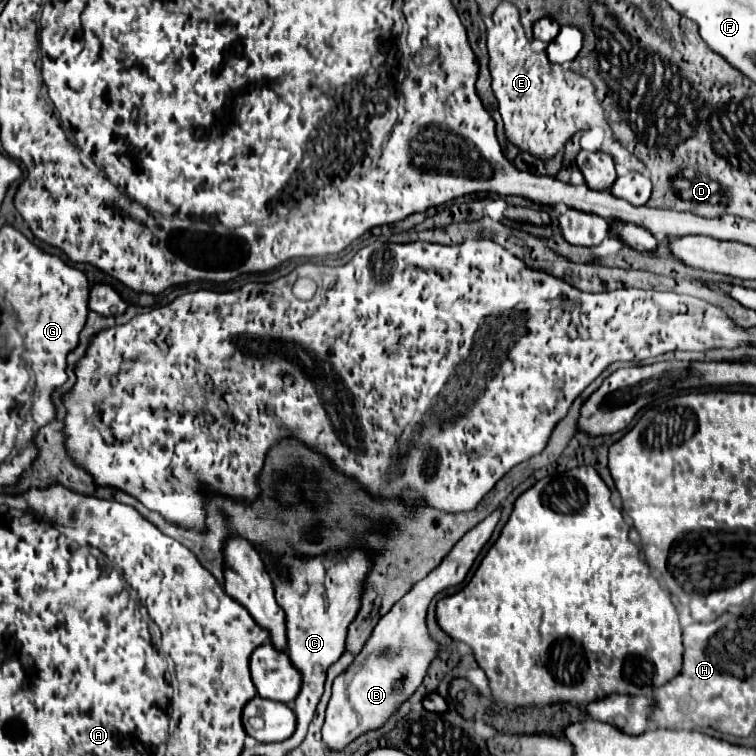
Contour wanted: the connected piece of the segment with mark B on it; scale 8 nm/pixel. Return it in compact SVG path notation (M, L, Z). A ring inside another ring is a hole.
M501 508L489 514L483 522L479 522L471 532L467 532L455 548L441 560L441 564L423 580L419 580L373 628L369 640L355 656L353 664L335 678L333 682L333 696L327 704L325 724L323 724L323 740L329 748L341 750L351 740L355 740L361 732L379 728L387 716L411 696L421 680L425 678L429 662L437 656L437 644L427 636L425 614L427 606L437 592L447 586L461 584L473 566L483 544L491 538L497 522L501 518ZM383 650L389 650L389 658L379 658Z

